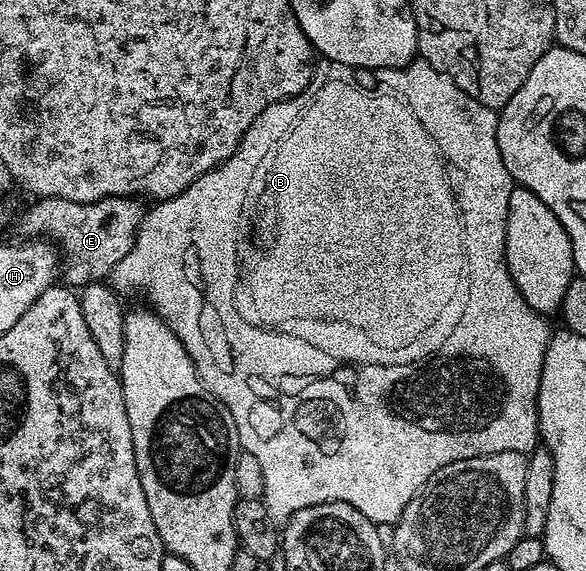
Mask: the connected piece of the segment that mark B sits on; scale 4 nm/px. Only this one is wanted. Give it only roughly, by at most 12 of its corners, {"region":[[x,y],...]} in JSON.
{"region":[[323,61],[112,269],[286,524],[530,453],[498,114]]}

